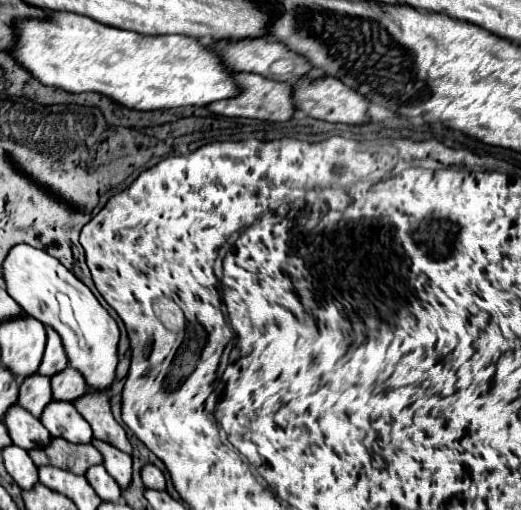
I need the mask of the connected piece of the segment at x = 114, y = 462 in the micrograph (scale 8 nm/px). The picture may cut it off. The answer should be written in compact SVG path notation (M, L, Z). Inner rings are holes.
M91 440L91 444L103 454L103 466L105 470L117 480L121 488L125 488L131 480L131 456L123 454L121 450L115 450L115 446L107 446L107 442Z

